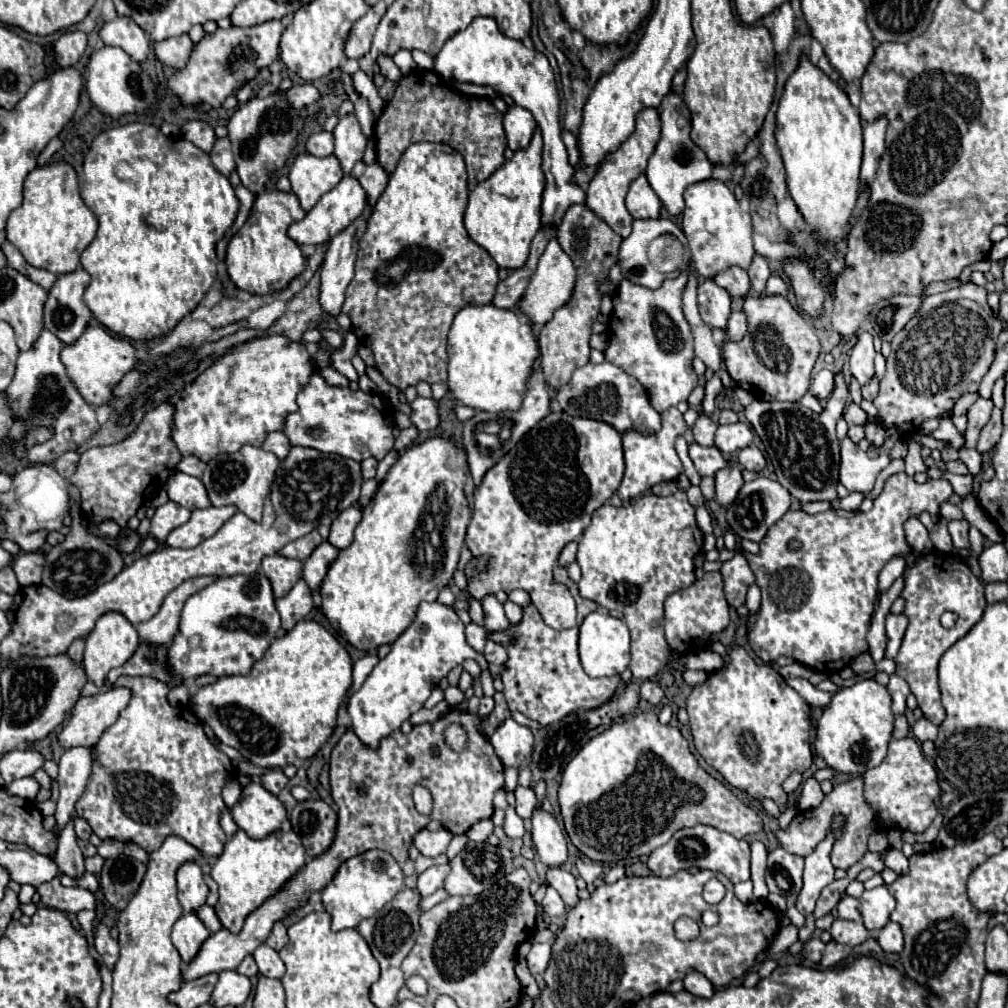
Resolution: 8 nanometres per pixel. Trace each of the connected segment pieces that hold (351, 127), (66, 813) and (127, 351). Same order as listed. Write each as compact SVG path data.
M354 114L340 116L340 120L334 128L334 138L336 138L334 154L342 162L342 170L346 174L350 174L354 164L358 160L362 160L362 154L366 148L366 136L360 128L358 118Z
M72 748L66 750L60 758L60 774L58 774L58 784L60 784L60 798L58 798L58 808L56 808L56 834L68 824L74 804L80 798L80 794L86 788L86 782L90 778L90 768L92 768L92 750L90 748Z
M88 326L74 344L64 344L60 360L66 366L68 378L90 406L110 404L114 400L114 386L120 384L122 376L132 370L132 366L136 366L136 354L132 344L120 336L110 334L102 326Z

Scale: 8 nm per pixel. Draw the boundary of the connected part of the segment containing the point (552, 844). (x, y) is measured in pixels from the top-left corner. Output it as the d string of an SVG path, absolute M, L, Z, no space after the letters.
M542 808L532 814L532 842L546 866L560 866L566 862L566 836L556 818Z

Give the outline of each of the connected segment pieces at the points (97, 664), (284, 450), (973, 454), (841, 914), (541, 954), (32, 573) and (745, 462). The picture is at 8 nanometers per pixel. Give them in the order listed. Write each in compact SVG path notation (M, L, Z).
M120 612L102 614L98 618L94 630L86 636L86 650L84 650L84 662L82 664L84 664L88 678L96 686L102 686L106 682L108 672L116 666L122 666L132 656L132 650L136 650L136 646L138 646L138 632L124 614L120 614Z
M272 432L264 440L262 448L268 450L268 452L274 452L278 456L278 460L284 460L288 456L288 452L290 452L290 442L288 442L288 438L282 432Z
M960 450L960 460L966 464L968 468L968 474L976 476L982 472L982 456L978 450Z
M844 896L838 906L836 906L836 918L842 918L842 920L854 920L854 922L862 922L862 916L860 916L860 902L852 896Z
M532 944L526 960L528 966L548 966L550 962L550 944Z
M22 552L14 558L12 562L12 570L20 582L20 586L36 586L40 584L40 576L42 576L42 568L44 568L44 554L42 552Z
M748 446L744 450L738 452L738 462L746 468L746 470L756 470L762 472L766 468L766 460L762 456L762 452L756 446Z

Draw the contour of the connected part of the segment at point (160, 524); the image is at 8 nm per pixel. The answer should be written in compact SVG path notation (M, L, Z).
M166 502L164 506L160 506L160 508L156 510L156 514L154 514L154 518L152 518L150 534L152 534L156 540L164 542L166 536L168 536L174 528L182 526L184 522L188 522L188 518L190 518L190 510L188 510L188 508L182 508L182 506L176 504L176 502Z

